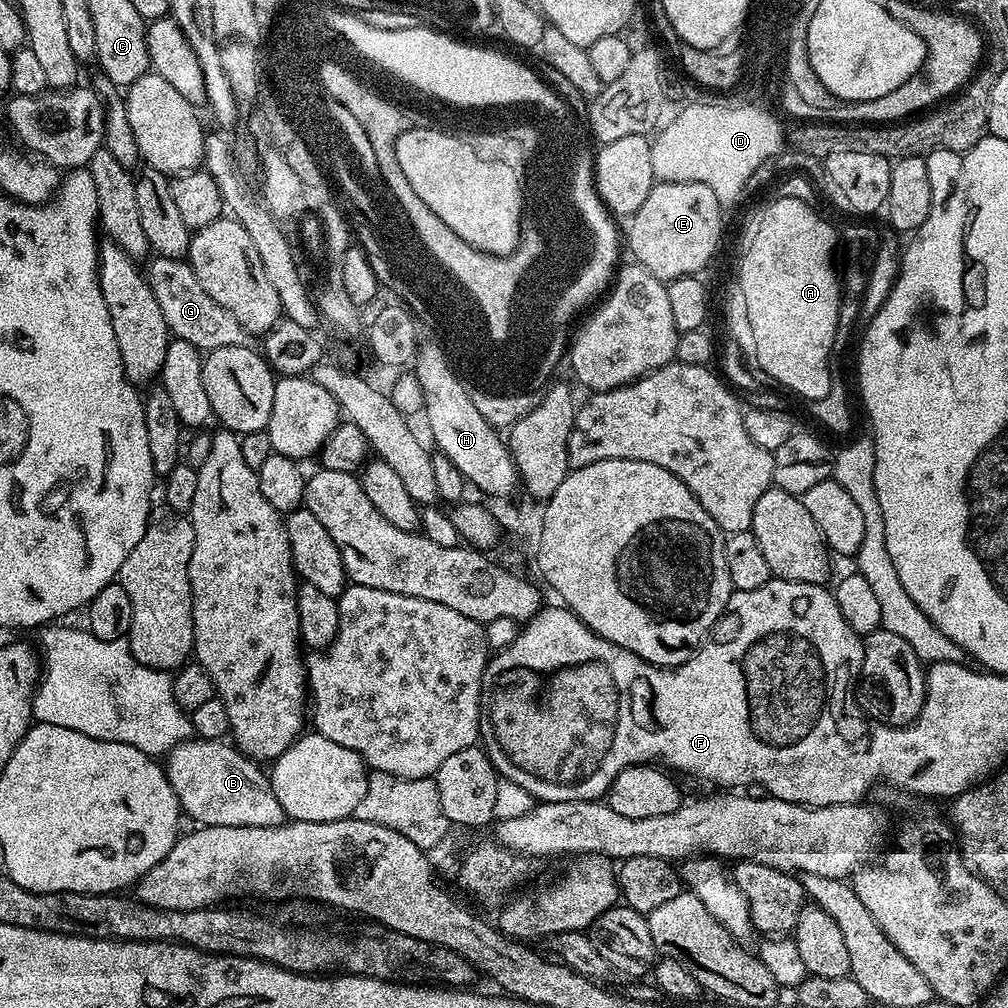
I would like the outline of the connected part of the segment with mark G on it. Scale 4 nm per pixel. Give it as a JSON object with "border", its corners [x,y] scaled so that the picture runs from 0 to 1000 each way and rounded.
{"border":[[[155,254],[150,258],[149,266],[145,268],[145,277],[157,297],[157,304],[161,307],[172,334],[188,339],[199,349],[220,346],[222,343],[253,344],[253,332],[243,327],[230,310],[221,307],[205,292],[189,262],[182,257],[167,257],[164,254]]]}

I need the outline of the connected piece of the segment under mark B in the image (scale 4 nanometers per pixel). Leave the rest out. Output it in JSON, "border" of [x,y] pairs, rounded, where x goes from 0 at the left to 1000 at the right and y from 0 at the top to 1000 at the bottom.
{"border":[[[180,734],[165,748],[161,758],[182,809],[198,819],[264,819],[283,816],[270,775],[257,757],[247,754],[237,742],[222,734]]]}

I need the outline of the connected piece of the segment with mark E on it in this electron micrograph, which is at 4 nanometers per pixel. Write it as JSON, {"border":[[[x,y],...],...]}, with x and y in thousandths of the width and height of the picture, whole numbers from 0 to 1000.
{"border":[[[652,181],[647,184],[645,192],[637,204],[622,219],[623,234],[621,230],[621,246],[627,249],[626,257],[636,262],[649,276],[658,278],[672,278],[678,274],[689,274],[697,271],[697,266],[710,254],[714,246],[714,233],[718,230],[718,218],[714,215],[716,203],[696,181]]]}

